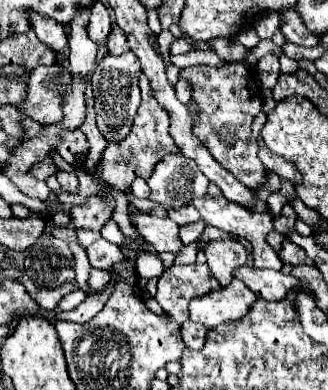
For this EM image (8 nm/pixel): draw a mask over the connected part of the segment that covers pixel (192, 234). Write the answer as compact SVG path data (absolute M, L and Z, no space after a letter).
M197 220L197 222L191 222L191 224L185 224L181 226L181 238L183 238L183 244L191 244L195 240L199 240L199 236L203 234L205 230L205 222L203 220Z

